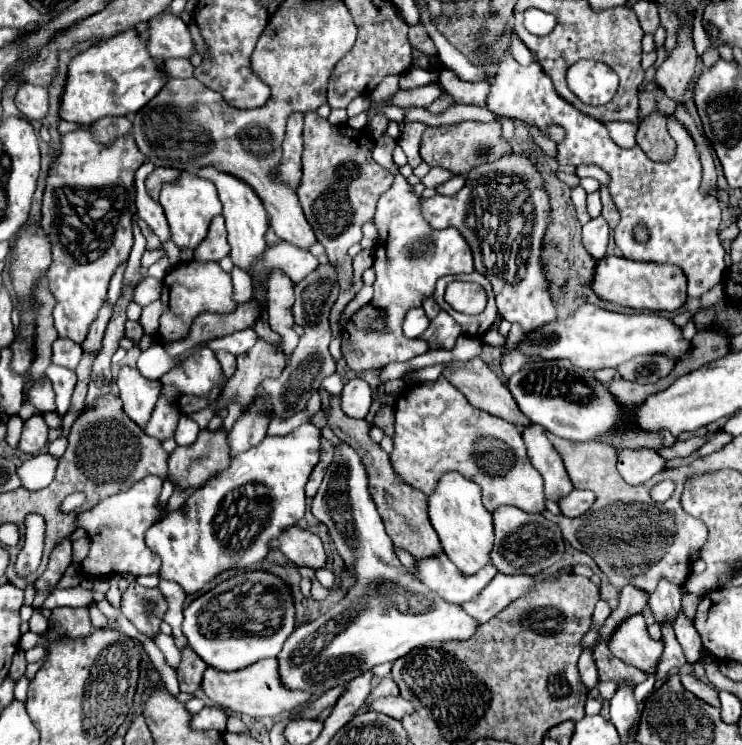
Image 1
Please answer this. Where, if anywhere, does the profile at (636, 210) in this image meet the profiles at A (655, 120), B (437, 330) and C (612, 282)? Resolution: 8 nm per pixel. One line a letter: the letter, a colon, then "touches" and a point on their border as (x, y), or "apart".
A: touches (673, 141)
B: apart
C: touches (662, 263)

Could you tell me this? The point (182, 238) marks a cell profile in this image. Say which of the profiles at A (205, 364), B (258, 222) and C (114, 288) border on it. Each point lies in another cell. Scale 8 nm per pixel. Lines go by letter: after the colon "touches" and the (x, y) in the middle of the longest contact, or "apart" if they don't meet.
A: apart
B: touches (215, 189)
C: apart

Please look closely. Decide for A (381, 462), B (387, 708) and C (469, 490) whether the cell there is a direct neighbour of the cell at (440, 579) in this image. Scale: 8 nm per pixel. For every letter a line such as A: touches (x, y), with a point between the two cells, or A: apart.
A: touches (430, 557)
B: apart
C: touches (458, 567)

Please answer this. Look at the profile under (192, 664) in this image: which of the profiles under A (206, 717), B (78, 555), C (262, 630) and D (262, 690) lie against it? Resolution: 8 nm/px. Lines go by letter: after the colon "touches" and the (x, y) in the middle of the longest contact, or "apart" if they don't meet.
A: apart
B: apart
C: touches (198, 655)
D: touches (202, 677)

